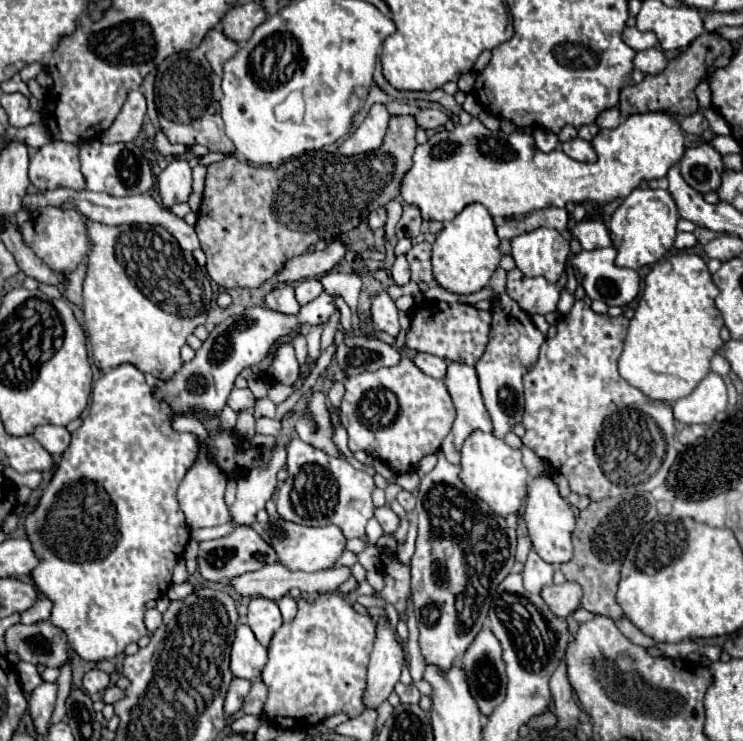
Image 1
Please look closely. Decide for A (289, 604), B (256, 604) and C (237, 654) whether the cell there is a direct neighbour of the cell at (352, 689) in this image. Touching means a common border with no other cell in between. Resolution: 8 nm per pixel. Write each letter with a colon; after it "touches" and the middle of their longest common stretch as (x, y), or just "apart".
A: touches (295, 614)
B: touches (273, 634)
C: touches (265, 664)

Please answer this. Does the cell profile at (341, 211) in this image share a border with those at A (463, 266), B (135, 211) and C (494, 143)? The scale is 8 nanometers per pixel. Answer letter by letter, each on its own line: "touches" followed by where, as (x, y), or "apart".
A: apart
B: touches (197, 236)
C: touches (406, 171)

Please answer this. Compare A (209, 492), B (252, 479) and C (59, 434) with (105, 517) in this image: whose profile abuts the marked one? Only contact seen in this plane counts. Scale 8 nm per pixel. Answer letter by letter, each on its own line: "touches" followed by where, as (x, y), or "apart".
A: touches (186, 473)
B: touches (259, 465)
C: touches (68, 443)

